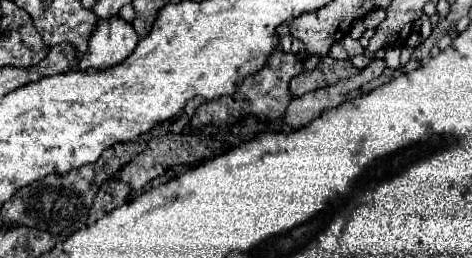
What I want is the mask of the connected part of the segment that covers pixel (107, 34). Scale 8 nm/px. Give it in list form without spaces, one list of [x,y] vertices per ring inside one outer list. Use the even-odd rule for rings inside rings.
[[[111,16],[107,20],[97,20],[89,38],[89,48],[79,60],[79,70],[115,66],[135,50],[137,42],[137,32],[123,18]]]

